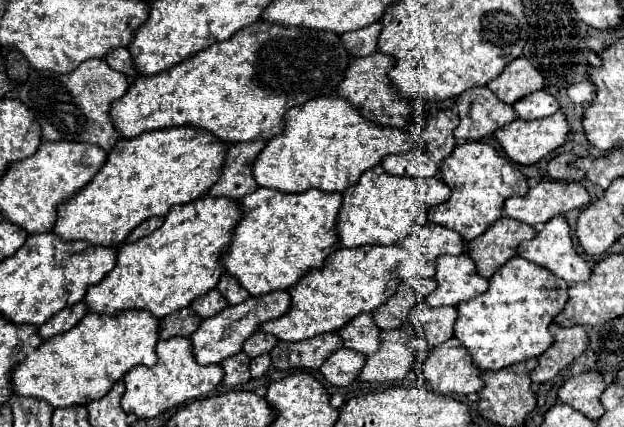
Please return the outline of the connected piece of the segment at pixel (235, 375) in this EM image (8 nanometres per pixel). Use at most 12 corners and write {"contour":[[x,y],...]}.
{"contour":[[246,353],[226,359],[224,385],[250,381],[250,357]]}

